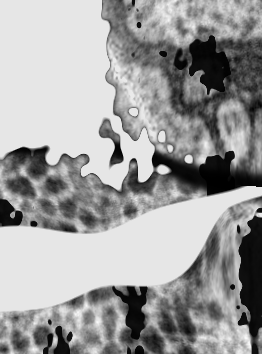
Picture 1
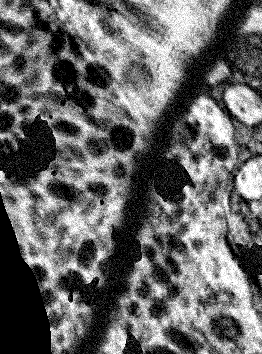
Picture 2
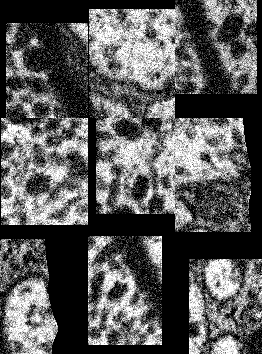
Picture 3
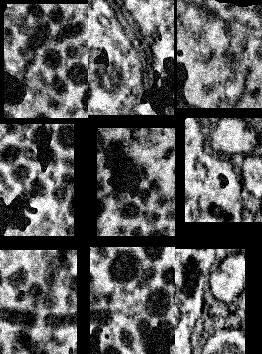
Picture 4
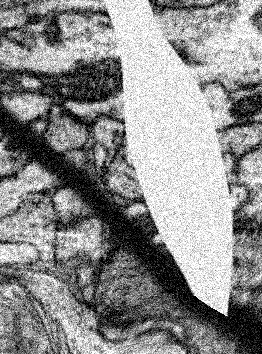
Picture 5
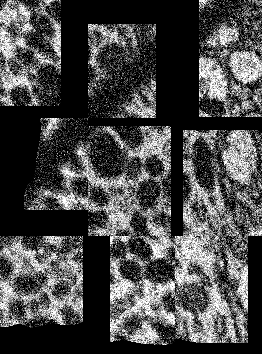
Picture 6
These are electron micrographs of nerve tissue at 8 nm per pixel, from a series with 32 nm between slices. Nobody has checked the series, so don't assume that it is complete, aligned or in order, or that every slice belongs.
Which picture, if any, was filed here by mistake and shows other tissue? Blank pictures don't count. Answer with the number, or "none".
5

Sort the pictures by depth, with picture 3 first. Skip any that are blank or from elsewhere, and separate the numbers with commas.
3, 2, 1, 6, 4

